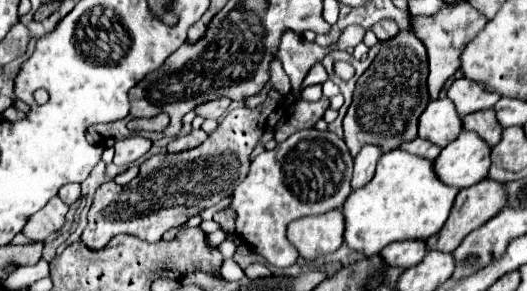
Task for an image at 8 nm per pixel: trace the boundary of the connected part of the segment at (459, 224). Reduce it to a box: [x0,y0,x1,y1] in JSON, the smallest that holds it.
[426,179,506,253]

